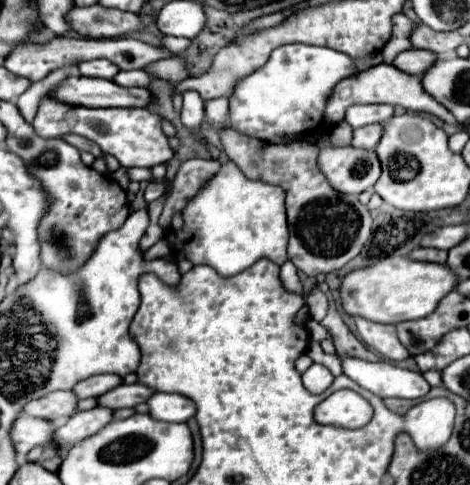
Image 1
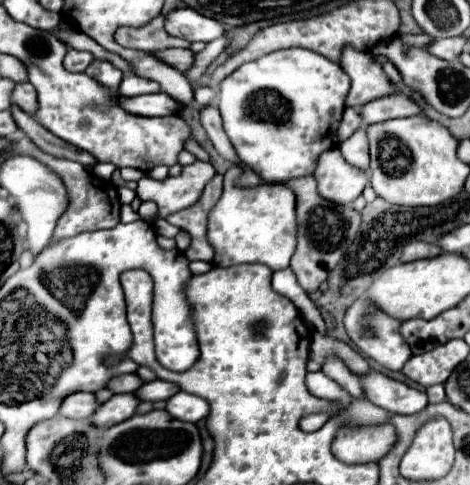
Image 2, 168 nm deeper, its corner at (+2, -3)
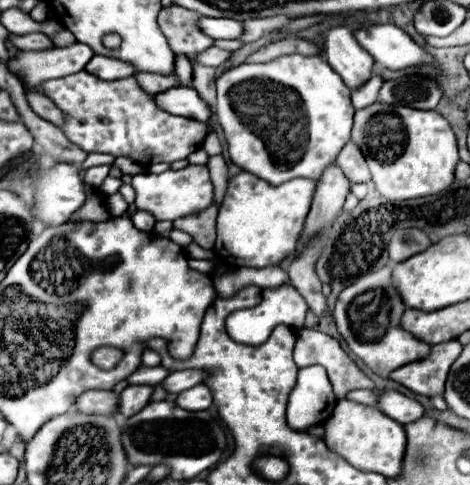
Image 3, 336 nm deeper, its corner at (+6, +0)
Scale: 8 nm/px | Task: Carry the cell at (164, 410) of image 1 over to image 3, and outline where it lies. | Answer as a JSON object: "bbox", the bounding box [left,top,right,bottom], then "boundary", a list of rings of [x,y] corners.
{"bbox":[176,385,212,411],"boundary":[[[196,385],[184,393],[178,395],[176,405],[188,411],[204,411],[212,405],[212,391],[208,389],[208,385]]]}

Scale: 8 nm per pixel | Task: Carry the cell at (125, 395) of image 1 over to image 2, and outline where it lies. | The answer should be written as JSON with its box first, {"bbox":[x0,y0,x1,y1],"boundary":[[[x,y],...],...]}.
{"bbox":[136,380,178,402],"boundary":[[[152,380],[148,384],[142,384],[142,388],[136,390],[136,398],[142,402],[158,402],[158,400],[168,400],[176,392],[178,392],[176,384],[164,380]]]}

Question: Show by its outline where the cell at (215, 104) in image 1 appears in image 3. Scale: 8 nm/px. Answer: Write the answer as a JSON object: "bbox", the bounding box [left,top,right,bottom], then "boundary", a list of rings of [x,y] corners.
{"bbox":[174,55,192,85],"boundary":[[[176,55],[176,67],[174,67],[174,73],[178,75],[178,79],[180,79],[182,85],[190,85],[190,81],[192,81],[192,65],[190,65],[188,57]]]}

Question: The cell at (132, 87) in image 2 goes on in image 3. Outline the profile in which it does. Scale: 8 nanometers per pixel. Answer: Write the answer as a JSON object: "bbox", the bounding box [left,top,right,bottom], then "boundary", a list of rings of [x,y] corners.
{"bbox":[136,73,178,93],"boundary":[[[136,73],[136,79],[140,81],[142,89],[148,93],[162,93],[178,85],[178,77],[174,73],[160,75],[160,73]]]}

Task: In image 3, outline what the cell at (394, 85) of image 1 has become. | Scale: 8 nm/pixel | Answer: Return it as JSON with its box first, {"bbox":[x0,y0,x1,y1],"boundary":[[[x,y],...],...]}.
{"bbox":[324,25,372,89],"boundary":[[[346,25],[330,27],[324,33],[324,53],[328,65],[344,79],[350,89],[360,87],[372,77],[372,57],[356,43]]]}

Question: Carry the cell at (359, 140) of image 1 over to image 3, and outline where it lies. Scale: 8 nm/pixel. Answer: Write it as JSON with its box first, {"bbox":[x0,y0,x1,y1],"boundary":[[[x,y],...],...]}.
{"bbox":[336,143,372,183],"boundary":[[[346,143],[344,149],[340,151],[338,159],[336,159],[336,165],[342,169],[342,173],[348,177],[350,183],[370,183],[372,175],[370,175],[370,169],[358,149],[356,143]]]}

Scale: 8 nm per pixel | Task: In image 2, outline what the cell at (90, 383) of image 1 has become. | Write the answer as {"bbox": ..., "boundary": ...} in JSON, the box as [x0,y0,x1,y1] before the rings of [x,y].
{"bbox":[106,374,142,394],"boundary":[[[122,374],[112,378],[106,388],[112,390],[114,394],[126,394],[126,392],[136,392],[136,388],[140,388],[142,380],[136,374]]]}

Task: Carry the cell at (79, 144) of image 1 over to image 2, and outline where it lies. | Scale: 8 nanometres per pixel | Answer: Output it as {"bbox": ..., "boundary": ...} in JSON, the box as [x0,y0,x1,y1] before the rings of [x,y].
{"bbox":[12,104,96,166],"boundary":[[[12,104],[12,116],[18,124],[18,128],[44,152],[58,156],[58,158],[68,158],[68,160],[76,160],[84,166],[94,166],[96,158],[84,150],[78,150],[64,140],[54,136],[50,131],[40,126],[30,114],[26,114],[24,110],[20,110],[18,106]]]}

